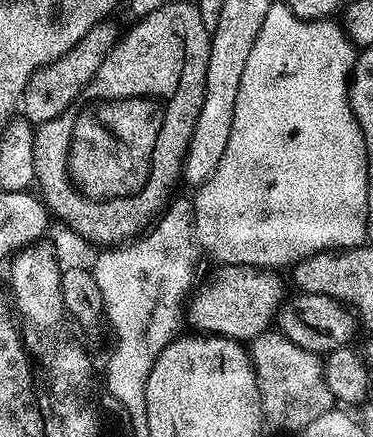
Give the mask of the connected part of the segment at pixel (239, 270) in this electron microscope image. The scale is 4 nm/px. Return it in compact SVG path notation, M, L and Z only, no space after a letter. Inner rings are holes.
M222 264L214 267L214 272L202 279L196 285L195 291L188 297L187 322L189 318L190 329L201 334L211 336L225 336L228 340L238 342L252 342L252 340L263 331L266 331L274 323L278 308L283 303L281 296L281 280L276 271L264 268L252 268L242 264Z

